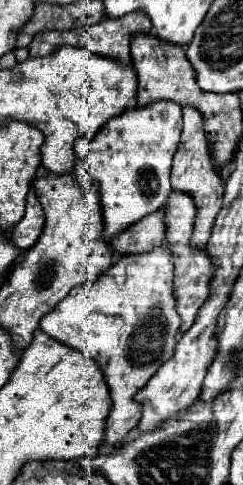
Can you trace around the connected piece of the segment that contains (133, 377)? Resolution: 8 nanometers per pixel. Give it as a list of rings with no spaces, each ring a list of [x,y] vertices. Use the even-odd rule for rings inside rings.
[[[161,244],[149,252],[143,252],[141,256],[121,256],[119,262],[109,266],[105,274],[97,276],[97,280],[73,288],[67,298],[63,298],[57,308],[41,320],[41,330],[53,336],[57,342],[77,348],[85,356],[95,358],[103,364],[105,382],[111,390],[113,400],[113,408],[109,412],[105,428],[107,444],[123,442],[125,436],[137,426],[141,412],[133,396],[149,382],[157,368],[161,368],[161,364],[165,364],[165,360],[173,356],[177,332],[181,328],[181,316],[177,316],[175,304],[177,298],[173,296],[173,252],[169,252],[169,246]]]

